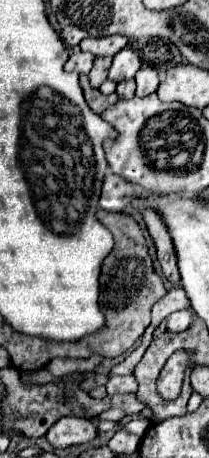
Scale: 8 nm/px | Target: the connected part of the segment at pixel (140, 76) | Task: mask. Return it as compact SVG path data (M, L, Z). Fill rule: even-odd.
M141 68L135 74L135 82L137 82L137 96L153 94L157 90L157 86L159 86L157 70L153 70L153 68Z

